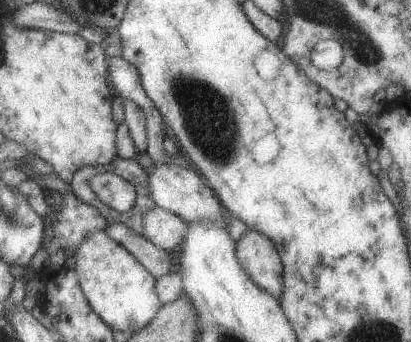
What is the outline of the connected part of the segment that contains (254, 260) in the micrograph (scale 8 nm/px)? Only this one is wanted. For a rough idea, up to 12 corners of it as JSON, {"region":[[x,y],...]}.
{"region":[[248,230],[235,242],[238,264],[280,300],[282,263],[274,244]]}

